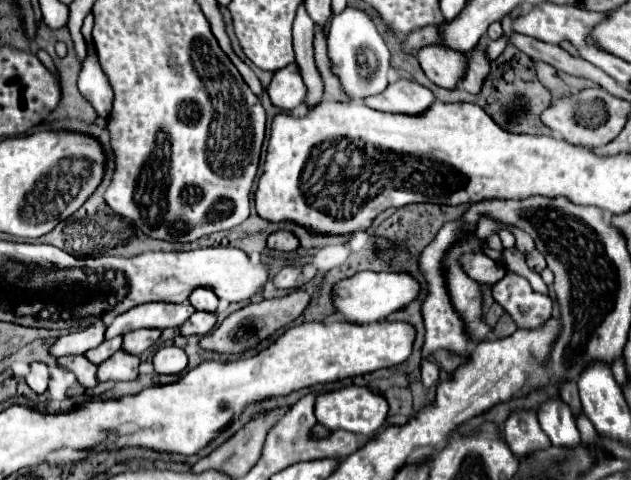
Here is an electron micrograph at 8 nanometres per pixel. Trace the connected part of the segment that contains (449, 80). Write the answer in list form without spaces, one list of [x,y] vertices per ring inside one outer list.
[[[438,44],[424,46],[416,54],[428,80],[440,88],[454,90],[462,80],[462,70],[466,70],[466,56],[448,50]]]

